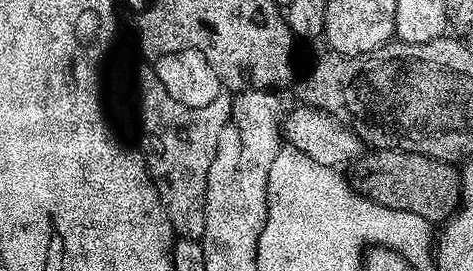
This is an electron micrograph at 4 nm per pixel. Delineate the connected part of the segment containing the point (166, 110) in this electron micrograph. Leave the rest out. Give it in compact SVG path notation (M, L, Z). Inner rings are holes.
M162 89L158 93L141 93L136 97L136 109L146 109L146 113L136 113L136 121L138 125L146 121L146 129L140 133L140 140L146 144L144 160L148 175L154 180L155 190L162 199L162 208L170 216L178 237L199 240L204 235L208 167L212 167L220 131L226 126L227 106L215 103L193 110L192 107L176 103Z

